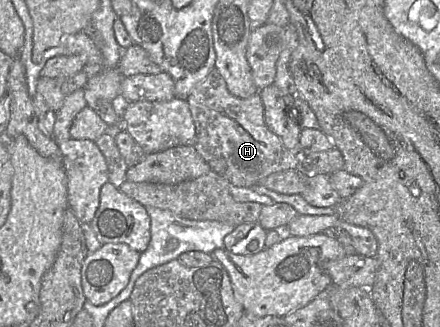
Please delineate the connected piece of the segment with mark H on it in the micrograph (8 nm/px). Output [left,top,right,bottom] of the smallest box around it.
[186,68,300,187]

